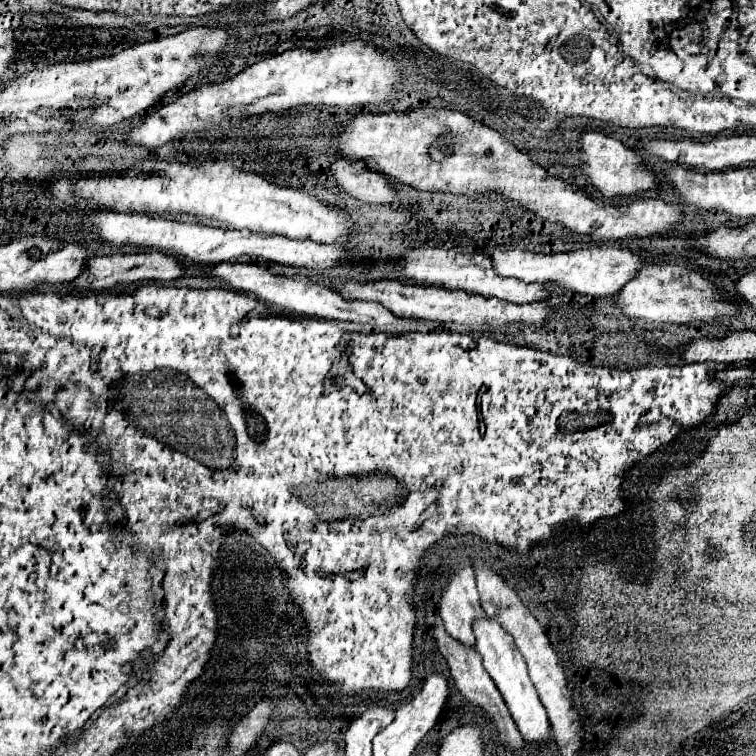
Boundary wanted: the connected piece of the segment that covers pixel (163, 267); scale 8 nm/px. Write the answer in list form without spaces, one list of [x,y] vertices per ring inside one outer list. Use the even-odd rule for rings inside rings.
[[[143,252],[143,254],[131,254],[131,256],[125,256],[125,254],[113,254],[113,256],[95,256],[87,262],[87,268],[83,270],[83,274],[73,280],[73,286],[77,288],[109,288],[117,282],[169,282],[169,280],[177,280],[183,276],[183,270],[181,270],[181,262],[175,258],[175,256],[167,256],[163,252]]]

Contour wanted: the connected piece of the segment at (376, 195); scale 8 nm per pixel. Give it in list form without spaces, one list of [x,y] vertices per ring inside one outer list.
[[[337,160],[331,170],[341,194],[359,200],[361,204],[393,204],[395,194],[389,188],[385,174],[369,168],[361,170],[359,162]]]

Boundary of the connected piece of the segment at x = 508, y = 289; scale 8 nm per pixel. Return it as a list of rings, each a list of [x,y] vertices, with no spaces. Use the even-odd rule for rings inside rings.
[[[417,248],[409,250],[405,258],[401,258],[401,264],[395,262],[405,270],[405,274],[413,280],[417,280],[423,286],[441,286],[441,288],[461,288],[469,294],[479,294],[485,298],[499,298],[507,300],[511,304],[529,304],[535,300],[547,300],[549,290],[539,284],[525,284],[515,278],[503,278],[497,274],[497,270],[491,266],[491,258],[483,254],[461,254],[455,250],[443,250],[443,248]]]

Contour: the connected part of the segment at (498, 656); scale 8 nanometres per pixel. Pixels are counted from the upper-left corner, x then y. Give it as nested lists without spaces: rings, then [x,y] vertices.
[[[481,618],[479,622],[475,622],[473,630],[475,630],[475,638],[477,638],[475,648],[483,658],[483,666],[489,672],[489,676],[493,678],[495,686],[499,688],[499,692],[501,692],[501,696],[503,696],[503,700],[511,712],[511,718],[517,724],[517,730],[525,738],[525,744],[531,744],[531,746],[547,744],[549,742],[547,712],[543,710],[543,704],[537,698],[537,690],[529,680],[525,660],[519,654],[519,650],[515,648],[513,638],[491,618]]]

